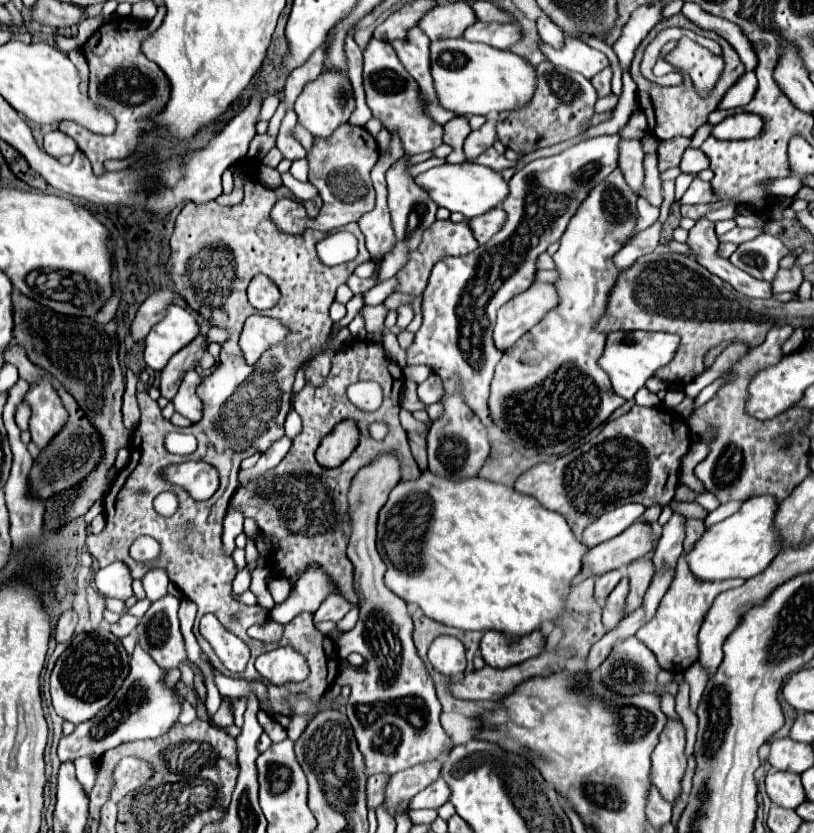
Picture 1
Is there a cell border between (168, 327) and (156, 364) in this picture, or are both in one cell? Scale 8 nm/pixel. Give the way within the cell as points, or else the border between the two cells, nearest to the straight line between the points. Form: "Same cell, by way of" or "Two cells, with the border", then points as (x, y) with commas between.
Same cell, by way of (166, 343), (155, 355)

